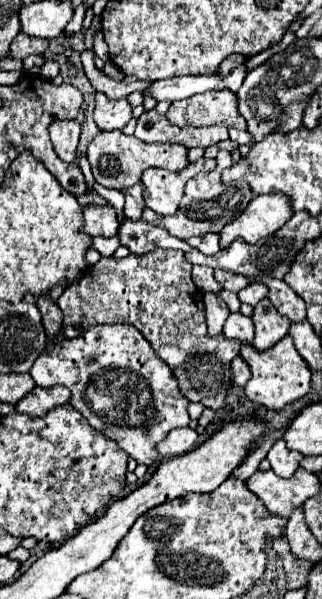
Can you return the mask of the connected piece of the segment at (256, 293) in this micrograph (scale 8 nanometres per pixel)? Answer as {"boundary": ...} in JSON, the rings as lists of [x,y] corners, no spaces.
{"boundary":[[[250,282],[242,292],[238,292],[238,298],[242,304],[250,304],[250,306],[256,306],[262,298],[266,298],[268,294],[268,288],[260,282]]]}

